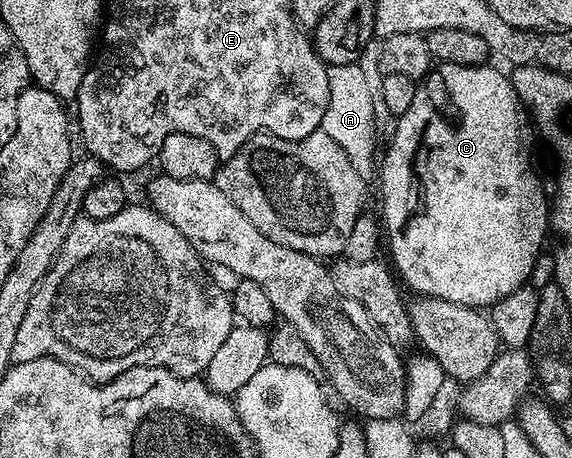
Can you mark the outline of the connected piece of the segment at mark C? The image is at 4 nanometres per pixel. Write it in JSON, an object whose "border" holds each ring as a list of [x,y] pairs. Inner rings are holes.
{"border":[[[441,62],[433,65],[416,87],[414,104],[410,104],[408,111],[399,115],[395,122],[396,131],[392,134],[392,143],[389,144],[388,151],[385,154],[383,151],[382,161],[378,166],[378,178],[380,174],[380,198],[384,201],[382,226],[386,231],[386,250],[392,253],[390,262],[399,281],[405,287],[408,285],[410,289],[416,290],[412,292],[417,295],[438,296],[442,300],[477,308],[492,307],[495,302],[502,300],[502,296],[510,296],[514,288],[525,285],[531,279],[536,261],[545,249],[544,237],[550,234],[550,202],[549,199],[548,202],[544,199],[544,190],[540,187],[543,186],[541,179],[536,177],[532,168],[534,126],[518,92],[514,92],[511,77],[507,73],[495,70],[492,64],[467,66]]]}

